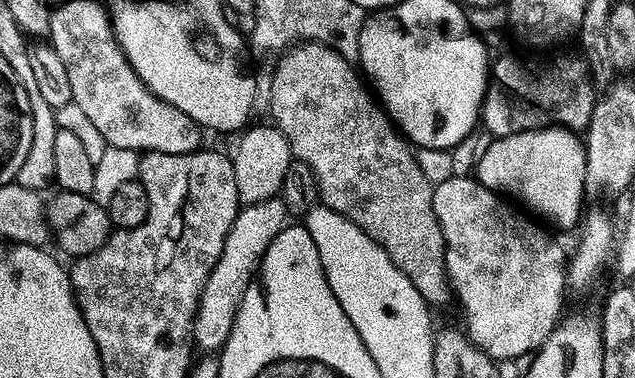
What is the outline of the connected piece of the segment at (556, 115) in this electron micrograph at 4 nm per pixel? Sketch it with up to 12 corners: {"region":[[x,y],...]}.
{"region":[[496,58],[479,121],[493,139],[584,131],[589,65]]}

